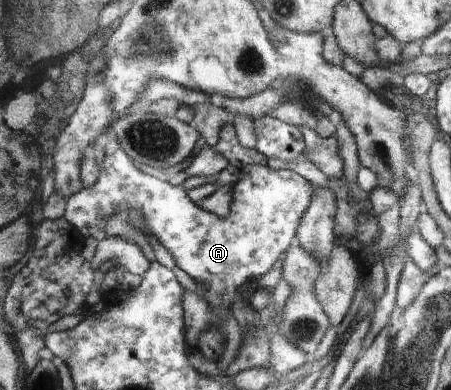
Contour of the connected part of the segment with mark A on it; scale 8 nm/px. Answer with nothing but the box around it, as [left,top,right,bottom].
[64,133,313,318]

